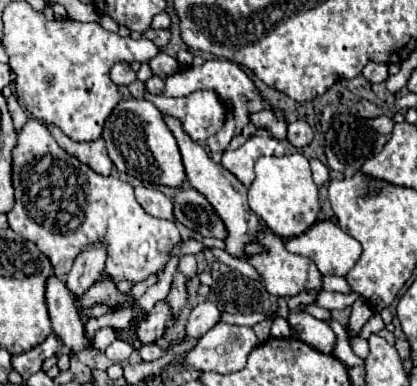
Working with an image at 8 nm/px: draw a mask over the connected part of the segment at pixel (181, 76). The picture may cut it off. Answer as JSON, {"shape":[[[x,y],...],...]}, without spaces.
{"shape":[[[209,59],[201,67],[183,67],[177,73],[173,73],[171,77],[165,79],[165,89],[163,89],[165,97],[187,97],[195,91],[213,91],[221,99],[221,103],[225,105],[225,109],[229,113],[229,119],[223,123],[223,127],[213,137],[207,139],[207,147],[211,149],[211,153],[225,151],[229,141],[235,137],[235,133],[237,131],[241,133],[249,125],[251,113],[269,109],[269,101],[257,91],[255,83],[247,77],[247,73],[237,63],[231,63],[227,59],[225,61]]]}

